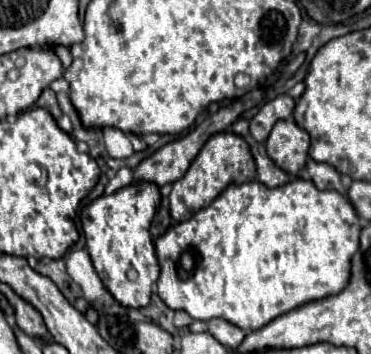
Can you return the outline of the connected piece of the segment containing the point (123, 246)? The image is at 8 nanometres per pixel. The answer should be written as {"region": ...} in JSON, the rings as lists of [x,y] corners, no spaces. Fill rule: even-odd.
{"region":[[[137,183],[115,191],[113,195],[101,195],[81,211],[81,223],[85,231],[87,249],[93,267],[103,281],[109,295],[123,307],[141,309],[151,301],[153,285],[159,279],[161,267],[151,241],[151,219],[161,201],[159,187],[153,183]],[[127,271],[131,275],[127,277]]]}

